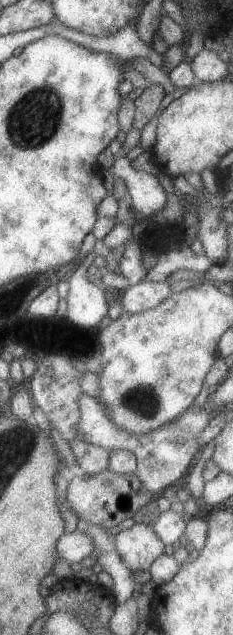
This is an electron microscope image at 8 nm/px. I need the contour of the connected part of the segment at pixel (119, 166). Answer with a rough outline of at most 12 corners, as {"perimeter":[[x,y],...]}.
{"perimeter":[[115,156],[112,172],[125,181],[136,213],[155,218],[166,206],[159,176],[134,170]]}

